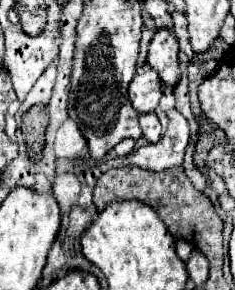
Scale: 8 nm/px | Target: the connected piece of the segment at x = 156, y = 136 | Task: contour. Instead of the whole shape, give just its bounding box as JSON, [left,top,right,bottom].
[139,113,161,143]

